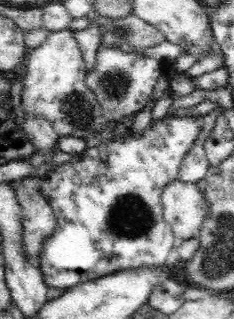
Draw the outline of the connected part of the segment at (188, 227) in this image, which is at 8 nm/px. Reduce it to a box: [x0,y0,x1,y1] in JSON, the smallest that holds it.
[162,180,208,242]

